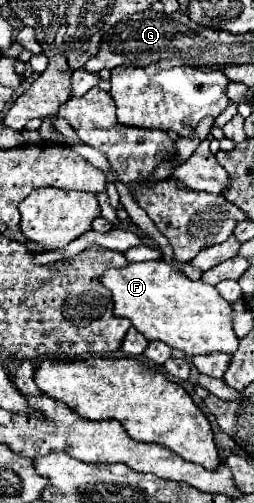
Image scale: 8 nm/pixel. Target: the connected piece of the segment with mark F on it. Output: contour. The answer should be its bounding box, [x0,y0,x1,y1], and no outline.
[100,260,238,356]

